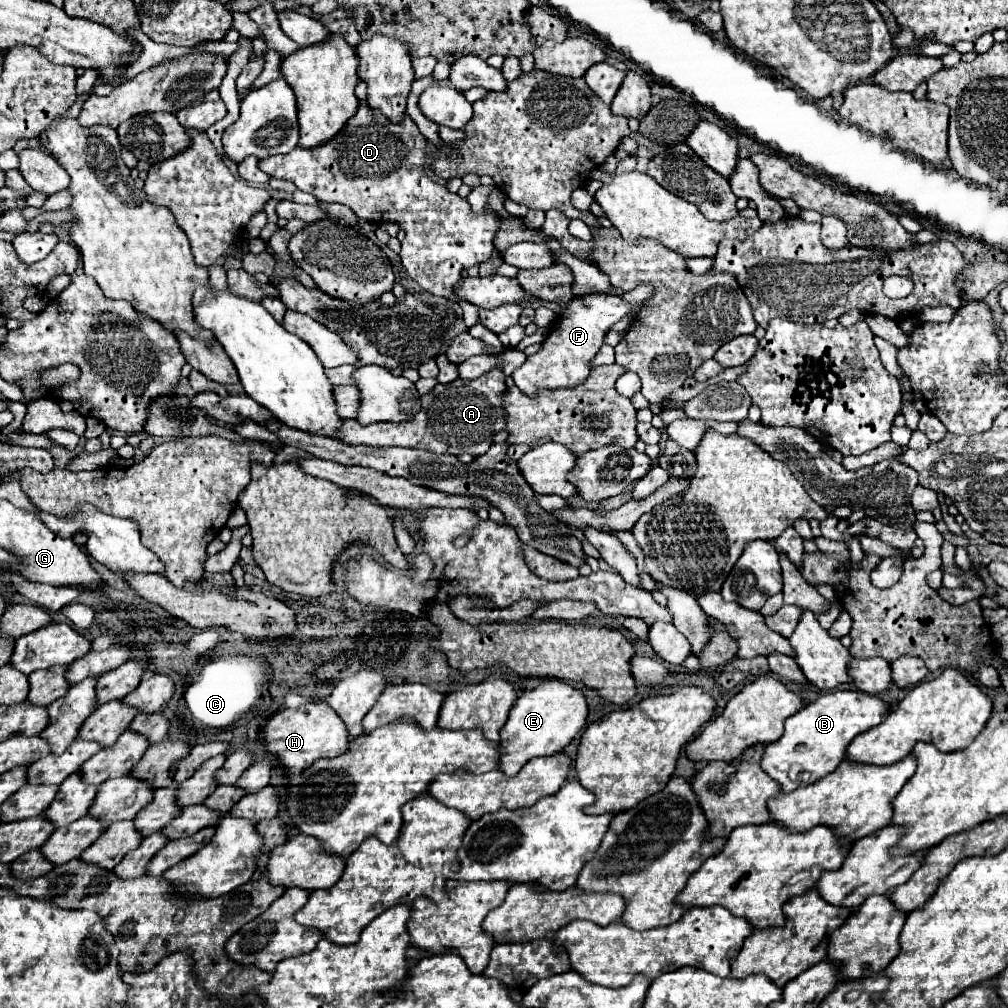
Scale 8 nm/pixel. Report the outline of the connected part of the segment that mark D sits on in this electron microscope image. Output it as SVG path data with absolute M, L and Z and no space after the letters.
M360 101L358 111L352 115L352 119L348 119L344 129L328 143L322 143L312 149L294 147L286 155L272 155L272 157L260 159L258 165L270 177L288 179L300 191L314 195L318 201L348 205L356 213L356 217L362 221L368 221L368 223L396 221L406 234L401 242L399 253L406 273L424 291L458 301L454 287L462 281L462 275L460 275L462 269L470 269L472 265L480 265L490 259L494 251L494 237L500 229L502 217L494 213L492 209L474 213L466 199L462 199L458 193L452 193L446 185L432 181L424 171L426 149L428 149L428 141L418 131L410 115L404 115L400 123L394 123L388 117L384 117L380 111L374 111L366 101Z

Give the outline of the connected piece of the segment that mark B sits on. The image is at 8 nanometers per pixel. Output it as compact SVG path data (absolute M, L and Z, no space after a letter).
M850 689L826 693L786 719L784 735L766 747L762 769L780 783L784 793L790 793L802 785L810 785L834 771L844 759L848 743L854 741L856 735L882 723L886 713L888 703L876 695Z

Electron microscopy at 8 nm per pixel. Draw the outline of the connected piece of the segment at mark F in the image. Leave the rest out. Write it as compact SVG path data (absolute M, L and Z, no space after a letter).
M596 293L574 297L560 313L560 319L556 319L556 323L552 325L546 341L542 343L542 349L536 355L530 355L526 363L512 373L514 384L528 397L538 397L542 389L552 391L578 387L590 375L590 363L600 351L610 327L624 317L636 317L642 307L644 303L624 301L620 295Z

